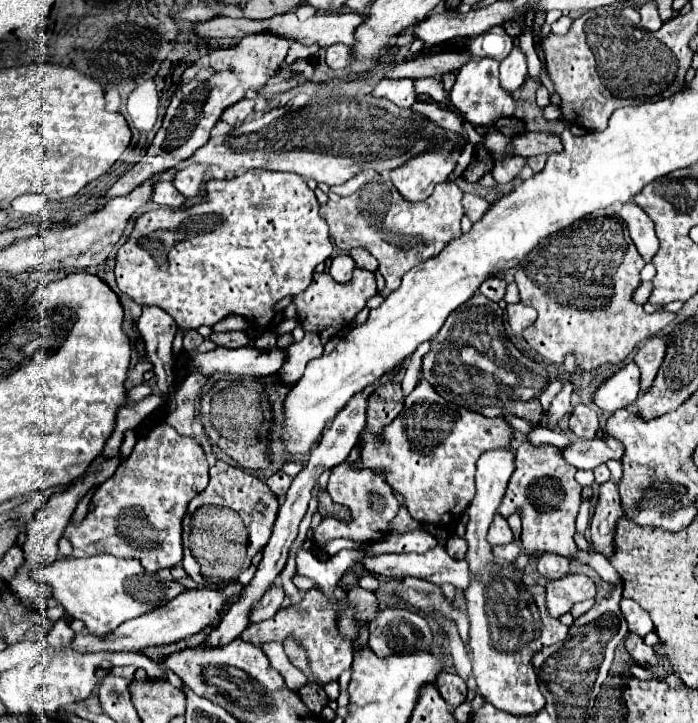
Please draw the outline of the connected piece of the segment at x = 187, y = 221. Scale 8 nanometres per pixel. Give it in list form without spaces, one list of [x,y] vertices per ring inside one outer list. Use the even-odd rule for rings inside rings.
[[[249,169],[247,173],[237,175],[233,179],[221,179],[221,181],[209,179],[209,181],[205,181],[205,191],[207,193],[205,193],[203,201],[197,203],[197,205],[191,205],[187,209],[163,209],[163,207],[159,207],[159,209],[147,211],[147,213],[137,217],[131,235],[121,245],[121,249],[117,251],[117,259],[115,259],[117,287],[121,289],[121,293],[131,297],[139,305],[161,307],[183,329],[197,329],[201,325],[215,325],[219,319],[223,319],[223,315],[243,315],[245,319],[253,319],[257,325],[265,327],[273,319],[273,305],[283,297],[293,297],[293,295],[301,293],[303,289],[307,289],[307,285],[311,283],[311,275],[313,275],[315,267],[319,263],[323,263],[333,251],[327,221],[323,221],[323,217],[319,215],[319,201],[301,175],[283,173],[283,171],[269,171],[269,169]]]

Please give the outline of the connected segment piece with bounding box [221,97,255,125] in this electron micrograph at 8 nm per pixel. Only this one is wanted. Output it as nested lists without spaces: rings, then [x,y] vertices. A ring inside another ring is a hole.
[[[245,97],[243,101],[239,101],[239,103],[231,105],[231,109],[225,109],[221,119],[223,119],[223,121],[227,121],[227,123],[231,123],[231,125],[237,125],[239,121],[247,119],[247,117],[253,113],[253,105],[255,105],[255,101]]]

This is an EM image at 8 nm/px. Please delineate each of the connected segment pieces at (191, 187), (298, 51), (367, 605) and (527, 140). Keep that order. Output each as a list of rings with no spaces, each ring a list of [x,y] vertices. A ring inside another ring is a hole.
[[[189,165],[185,169],[181,169],[179,173],[175,173],[173,177],[173,185],[175,189],[185,195],[185,197],[195,197],[201,189],[201,183],[203,183],[203,175],[205,175],[205,169],[203,165]]]
[[[293,41],[293,43],[291,43],[291,47],[289,47],[289,53],[287,53],[287,57],[285,57],[285,63],[287,63],[287,65],[291,65],[295,59],[311,57],[311,55],[315,55],[317,51],[319,51],[319,47],[317,47],[317,45],[299,45],[297,41]]]
[[[355,571],[347,573],[343,577],[343,583],[349,585],[349,593],[347,593],[347,603],[357,607],[357,617],[359,617],[359,625],[367,625],[369,621],[375,619],[377,615],[377,599],[374,593],[359,587],[359,575]]]
[[[531,131],[513,137],[511,145],[513,145],[513,153],[521,155],[525,159],[533,157],[533,155],[541,155],[541,153],[549,155],[553,151],[563,149],[557,135],[553,135],[553,133],[531,133]]]

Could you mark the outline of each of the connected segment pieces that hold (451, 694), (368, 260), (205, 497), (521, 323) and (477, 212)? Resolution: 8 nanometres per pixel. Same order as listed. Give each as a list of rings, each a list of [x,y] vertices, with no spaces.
[[[441,671],[437,675],[437,681],[435,681],[441,697],[451,705],[451,707],[457,707],[465,701],[465,691],[467,691],[467,685],[465,681],[459,677],[459,675],[453,675],[453,673],[445,673]]]
[[[353,249],[349,255],[357,263],[357,267],[369,269],[369,271],[377,271],[377,261],[371,257],[371,253],[367,249]]]
[[[217,461],[213,467],[211,467],[211,479],[209,479],[209,485],[207,489],[196,495],[189,503],[185,518],[183,519],[183,555],[185,555],[185,545],[189,545],[189,533],[191,532],[191,519],[199,507],[205,505],[213,505],[229,507],[229,509],[235,509],[241,517],[243,517],[243,523],[247,529],[247,558],[245,564],[250,566],[252,558],[255,553],[263,551],[263,547],[267,545],[269,537],[271,537],[271,531],[273,531],[273,523],[275,523],[275,517],[277,517],[277,511],[279,511],[279,499],[277,495],[257,477],[253,477],[251,473],[243,471],[241,467],[235,467],[235,465],[229,465],[225,461]]]
[[[517,303],[517,305],[507,305],[507,321],[509,321],[509,327],[513,329],[513,333],[521,333],[525,327],[529,327],[533,321],[535,321],[535,317],[537,317],[537,313],[535,313],[535,309],[533,307],[525,307],[525,305],[521,305],[521,303]]]
[[[465,193],[463,195],[463,207],[465,207],[465,215],[475,223],[483,217],[483,213],[487,211],[489,203],[477,195],[471,195],[471,193]]]

